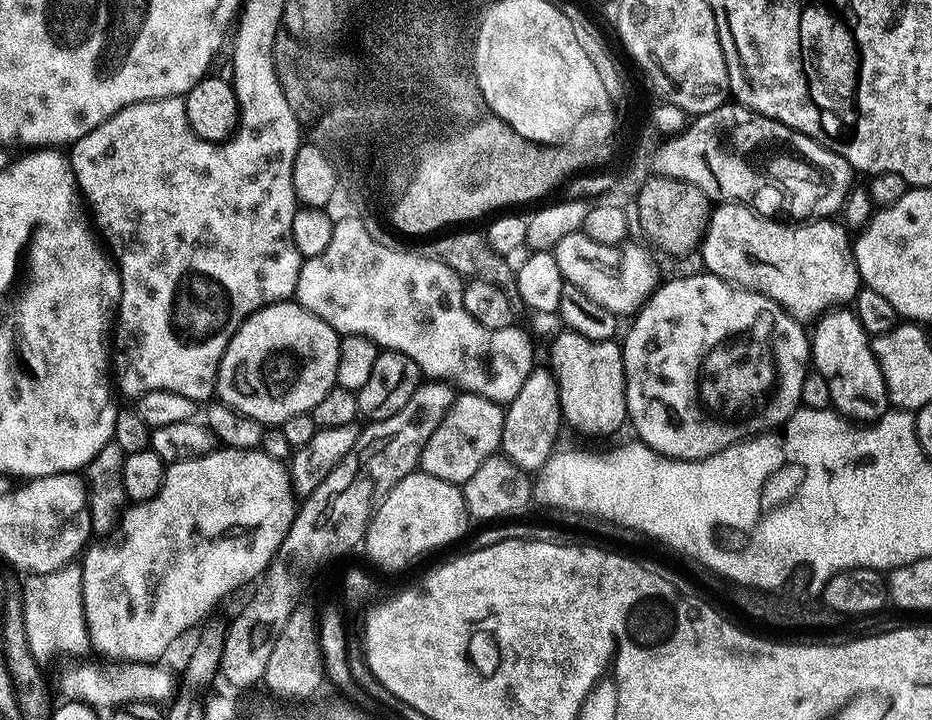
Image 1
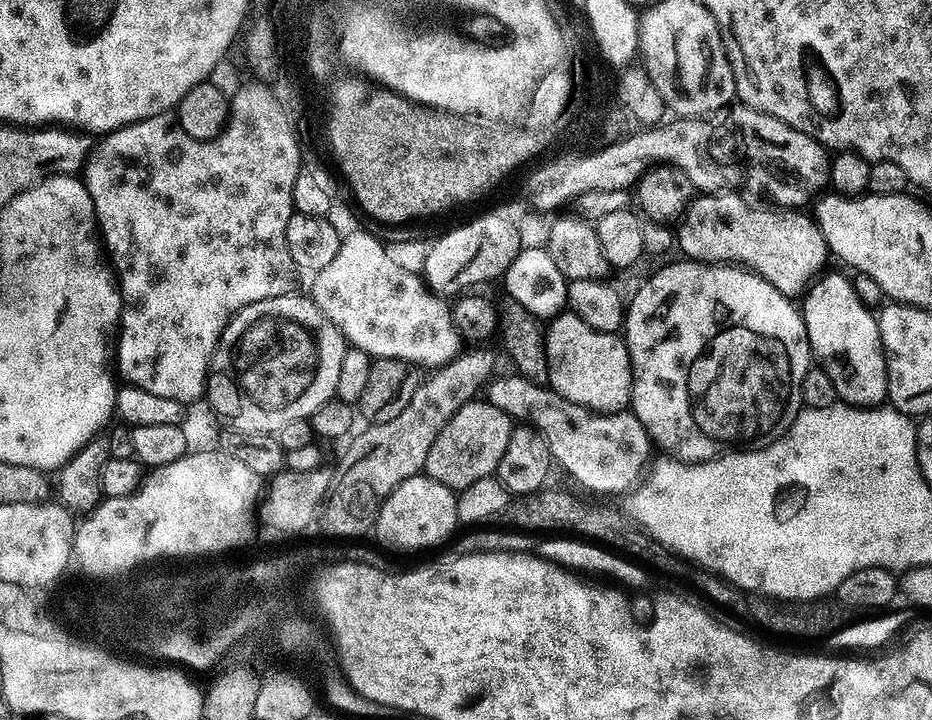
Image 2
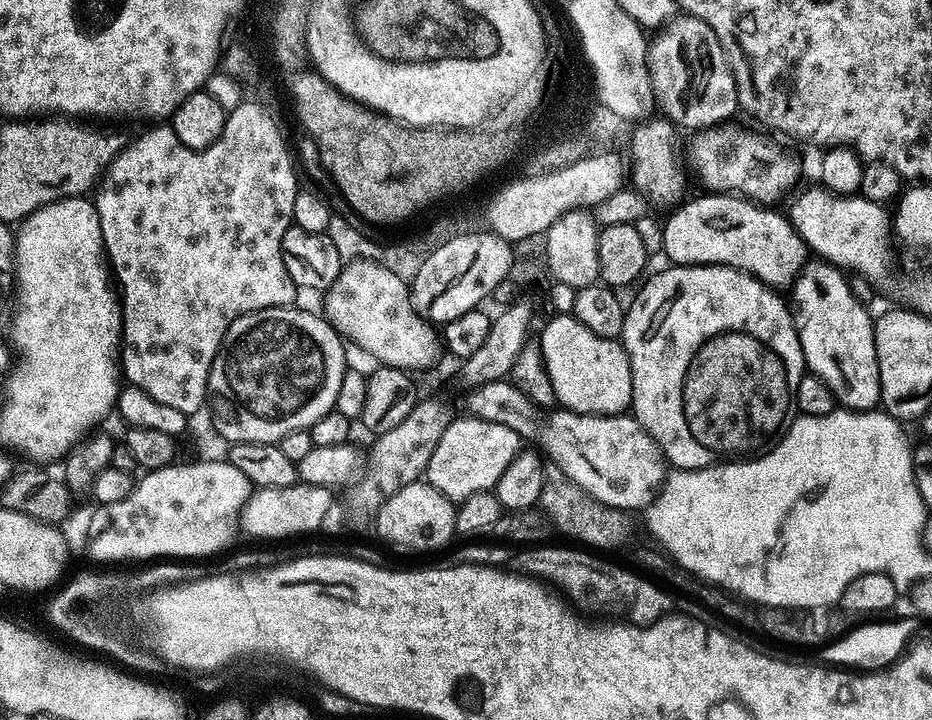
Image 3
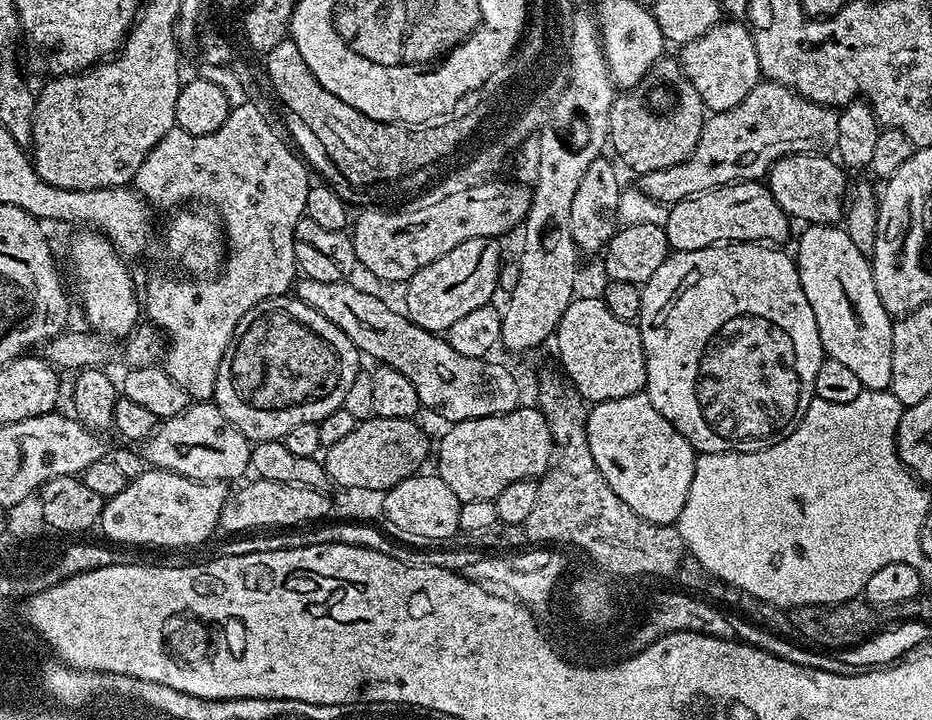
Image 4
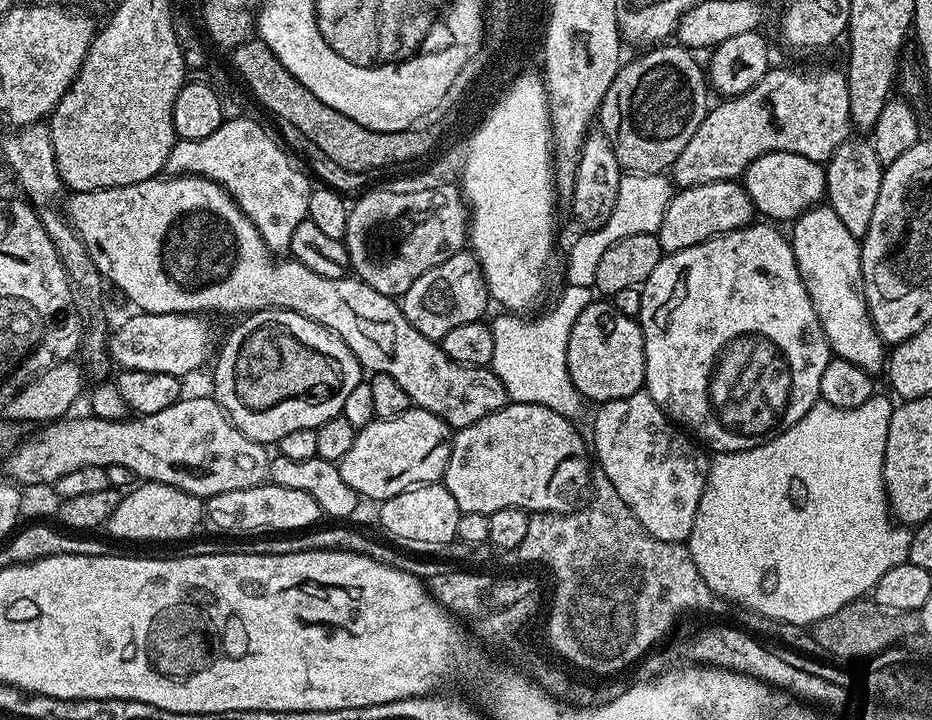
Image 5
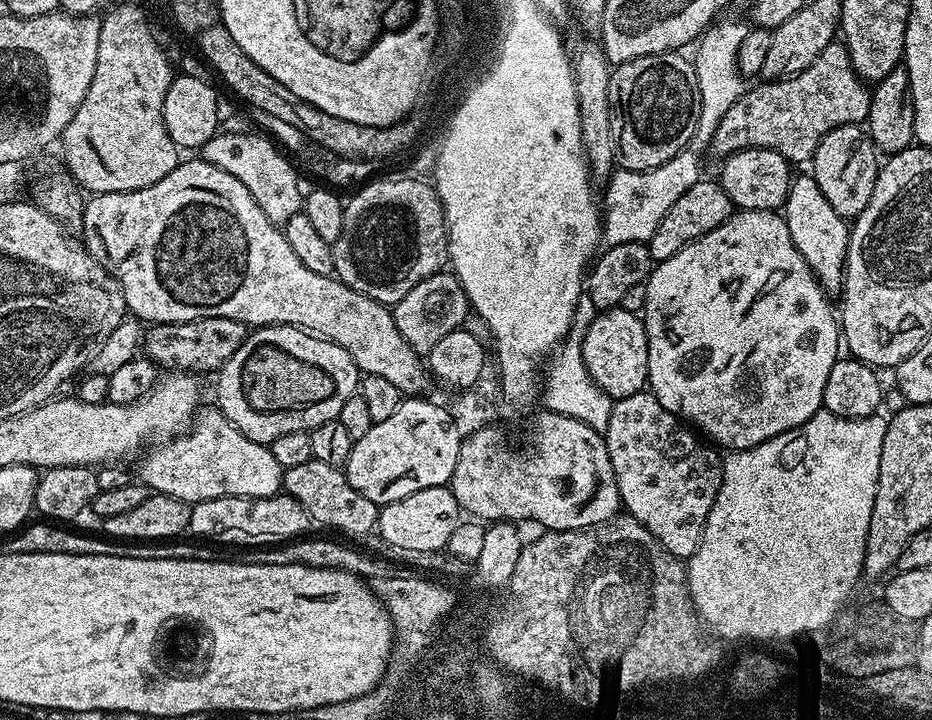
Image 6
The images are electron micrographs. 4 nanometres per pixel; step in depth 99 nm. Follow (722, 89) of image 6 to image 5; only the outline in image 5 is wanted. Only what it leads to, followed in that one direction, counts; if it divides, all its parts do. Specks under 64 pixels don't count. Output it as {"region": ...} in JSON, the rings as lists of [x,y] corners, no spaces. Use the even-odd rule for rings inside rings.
{"region":[[[623,173],[619,180],[617,201],[613,213],[604,226],[582,233],[568,252],[565,283],[592,288],[596,283],[599,259],[616,242],[635,234],[659,233],[666,206],[672,200],[674,186],[671,179],[661,173]]]}

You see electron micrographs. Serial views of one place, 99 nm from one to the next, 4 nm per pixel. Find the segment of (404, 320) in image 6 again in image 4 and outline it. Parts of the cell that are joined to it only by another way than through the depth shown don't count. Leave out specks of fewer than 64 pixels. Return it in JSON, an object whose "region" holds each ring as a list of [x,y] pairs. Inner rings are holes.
{"region":[[[483,236],[470,242],[462,242],[462,246],[454,246],[450,254],[442,254],[430,266],[422,266],[418,274],[407,281],[408,308],[406,315],[412,323],[428,332],[447,333],[458,318],[470,314],[470,310],[478,310],[478,306],[489,303],[496,292],[496,284],[501,283],[499,239]]]}

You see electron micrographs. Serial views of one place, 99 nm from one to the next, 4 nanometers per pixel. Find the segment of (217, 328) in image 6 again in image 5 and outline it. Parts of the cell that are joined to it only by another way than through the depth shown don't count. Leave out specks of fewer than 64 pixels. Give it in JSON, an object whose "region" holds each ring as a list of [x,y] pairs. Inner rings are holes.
{"region":[[[134,312],[106,341],[106,352],[119,365],[119,369],[145,370],[150,373],[170,374],[186,378],[188,374],[202,367],[206,360],[213,355],[216,341],[211,326],[205,317],[193,313],[150,314],[149,312]]]}

